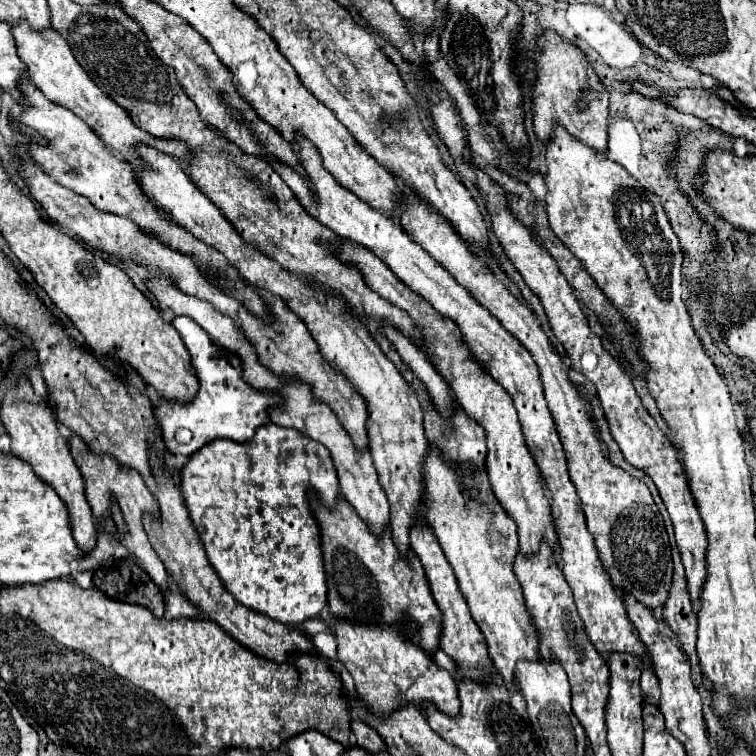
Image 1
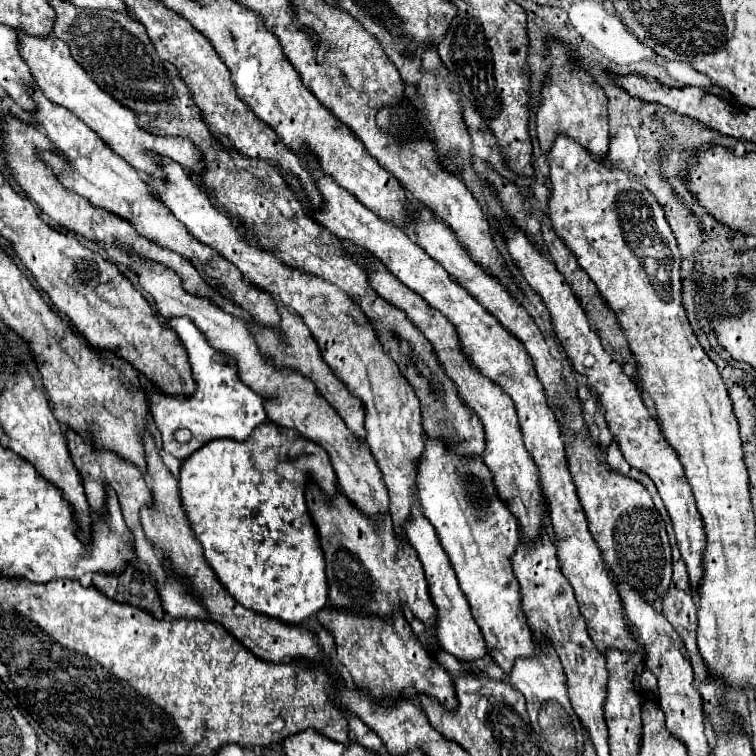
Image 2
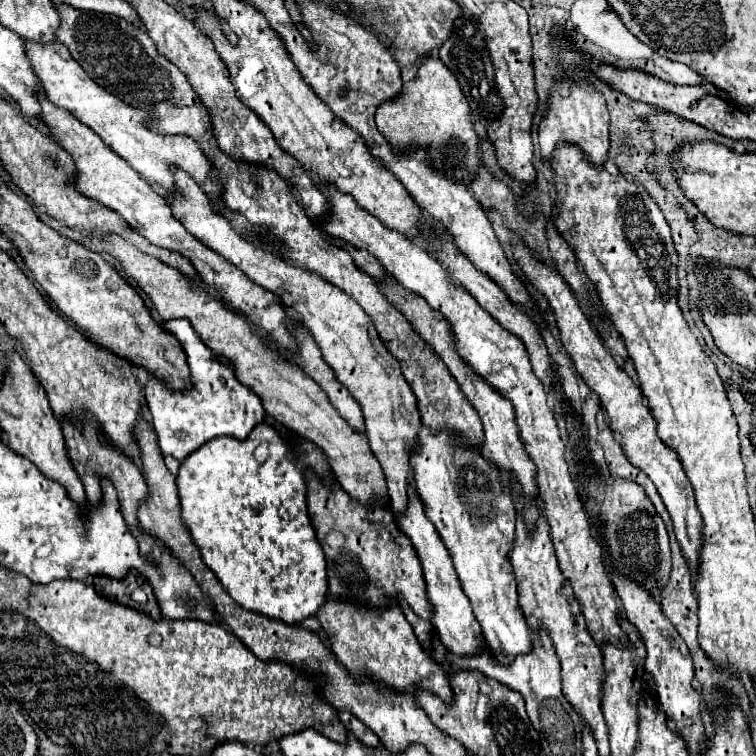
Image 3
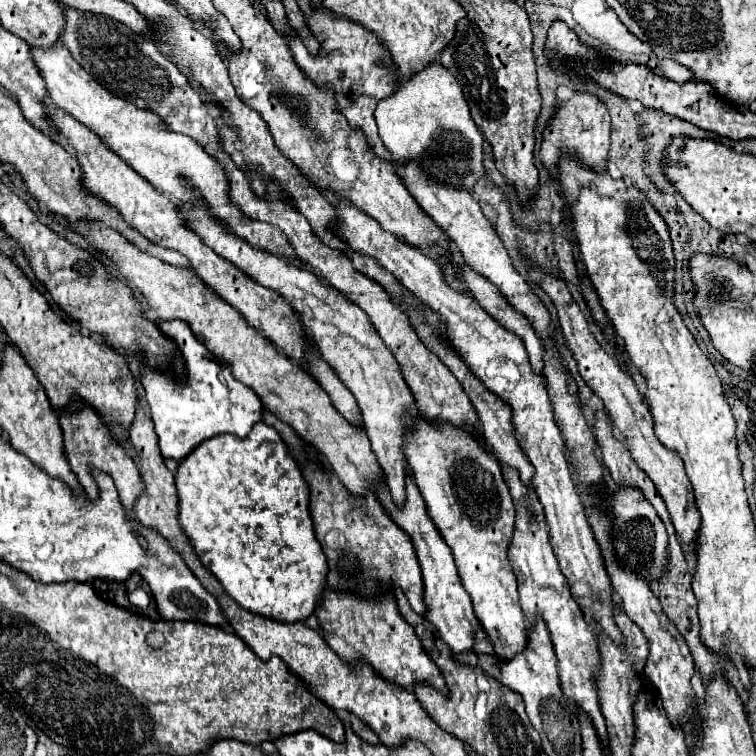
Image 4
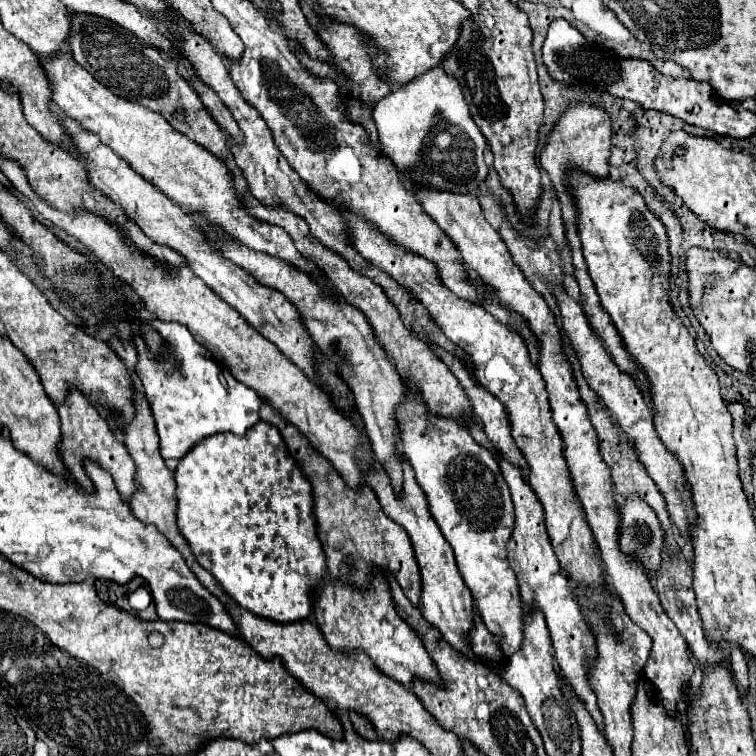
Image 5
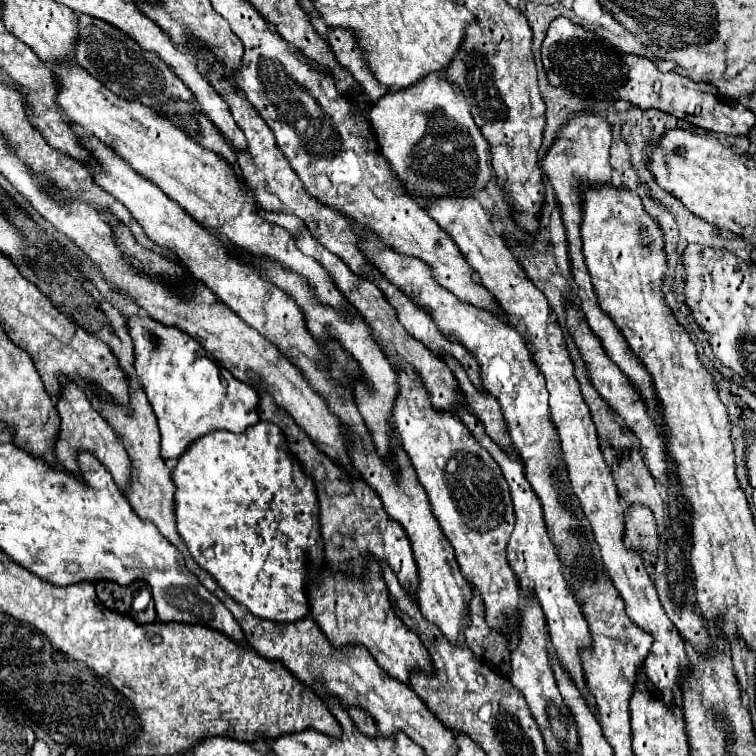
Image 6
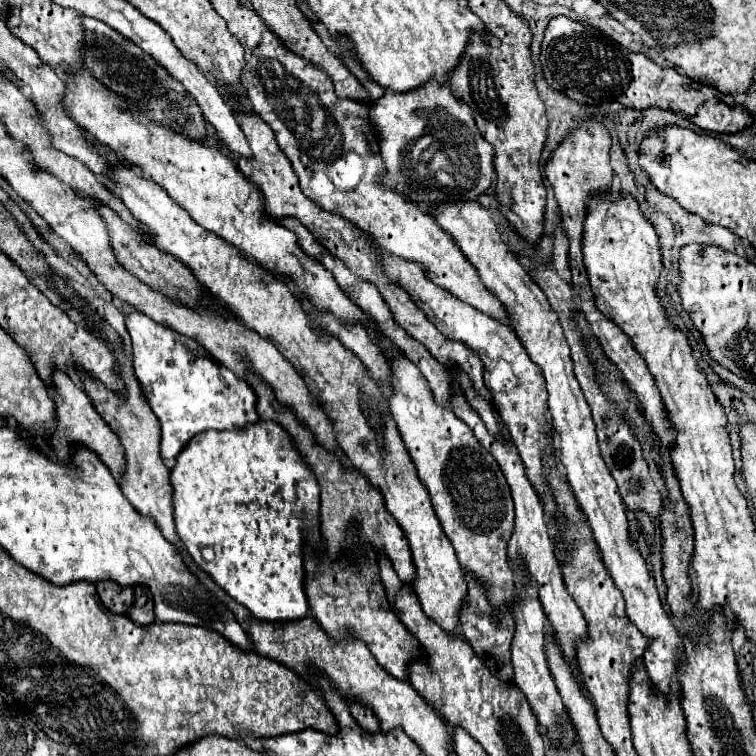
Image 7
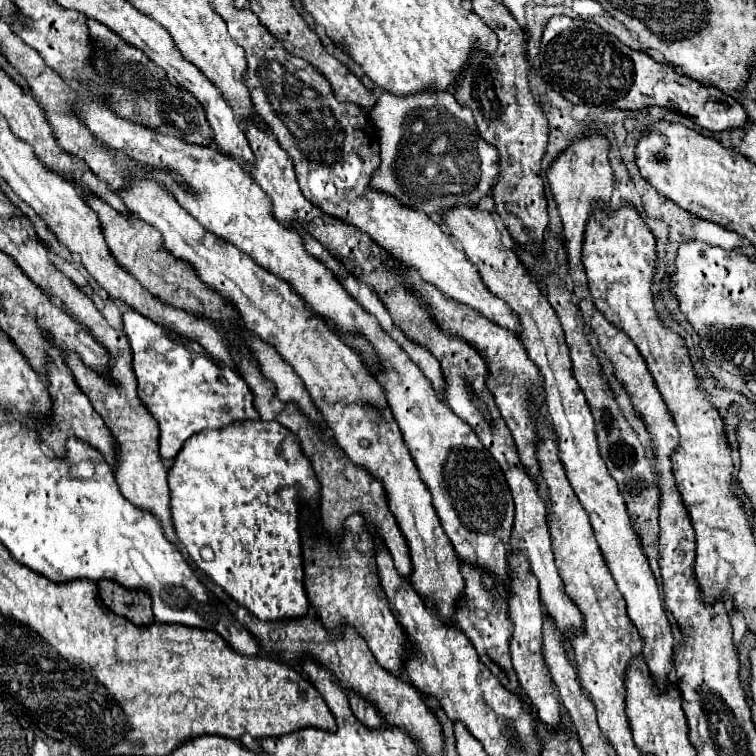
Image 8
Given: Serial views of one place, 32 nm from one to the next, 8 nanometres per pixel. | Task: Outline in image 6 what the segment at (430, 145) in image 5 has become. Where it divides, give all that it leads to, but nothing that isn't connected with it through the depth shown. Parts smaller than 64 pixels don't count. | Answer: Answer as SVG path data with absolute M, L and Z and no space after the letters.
M442 72L440 76L424 76L420 84L412 84L412 88L404 88L404 92L390 90L372 106L370 122L376 128L382 156L390 162L394 174L412 196L472 196L474 192L480 192L492 176L486 160L490 146L474 124L464 96L460 96L460 90Z

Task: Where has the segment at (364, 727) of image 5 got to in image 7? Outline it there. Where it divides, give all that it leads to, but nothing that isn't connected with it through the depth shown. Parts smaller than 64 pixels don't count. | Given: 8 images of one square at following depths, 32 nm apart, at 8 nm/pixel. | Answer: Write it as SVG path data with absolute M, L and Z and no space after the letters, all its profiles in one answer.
M358 702L348 704L348 708L350 708L352 718L358 722L358 726L360 726L364 732L368 732L368 734L376 734L376 732L380 730L376 716L374 716L368 708L362 708Z

